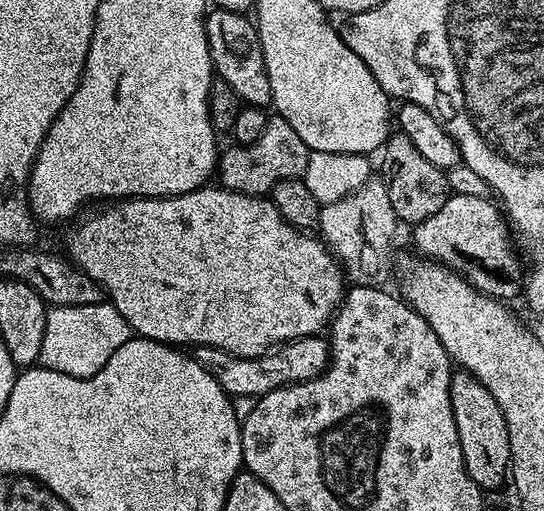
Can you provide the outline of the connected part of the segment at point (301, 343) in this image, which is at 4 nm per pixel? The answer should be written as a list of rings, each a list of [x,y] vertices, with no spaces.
[[[311,334],[305,338],[296,338],[293,342],[283,343],[257,358],[239,358],[213,346],[195,347],[194,357],[198,364],[202,364],[202,368],[206,368],[206,372],[210,372],[210,376],[214,376],[214,380],[218,380],[218,384],[222,384],[228,395],[237,399],[240,397],[255,400],[278,388],[290,386],[293,382],[317,378],[328,369],[332,360],[332,347],[327,337]]]

